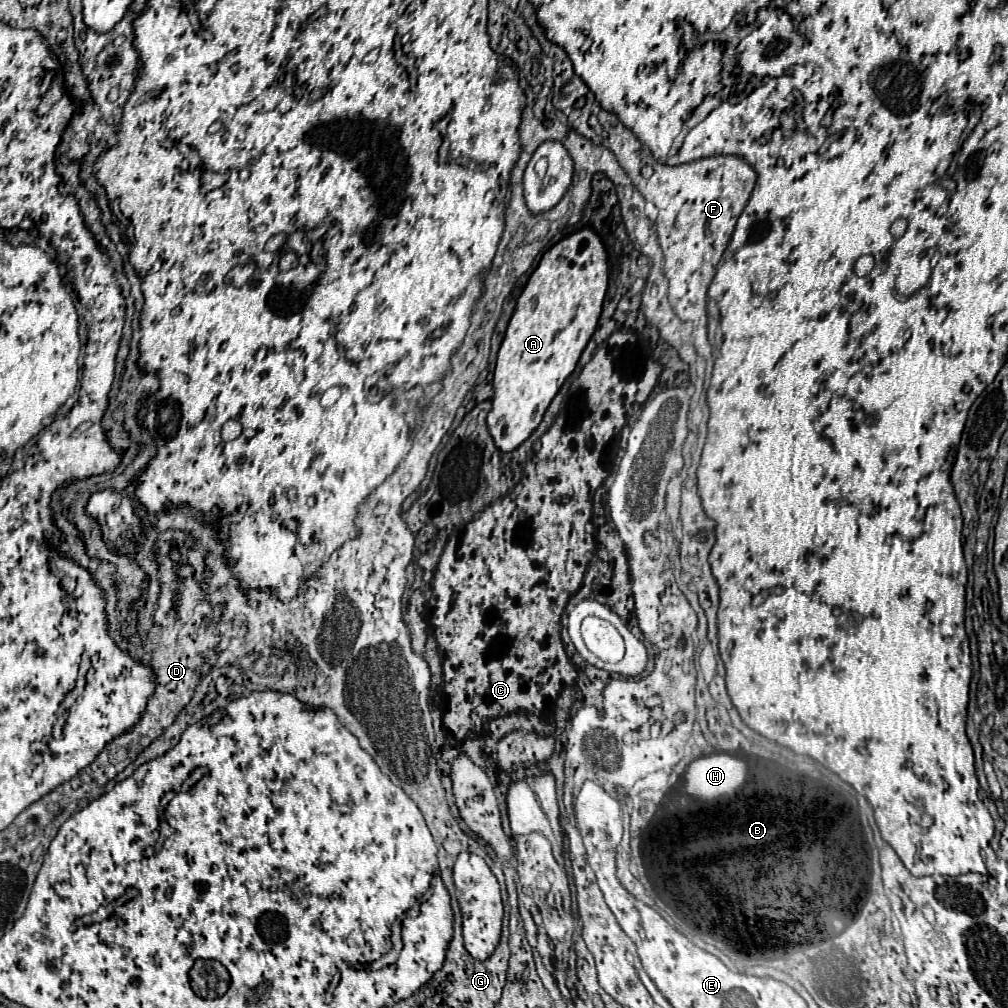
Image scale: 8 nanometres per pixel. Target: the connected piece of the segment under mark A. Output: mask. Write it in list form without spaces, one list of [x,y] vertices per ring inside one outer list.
[[[581,229],[565,237],[541,257],[517,301],[497,355],[495,395],[487,415],[487,427],[499,451],[511,453],[531,437],[549,403],[575,371],[583,349],[595,333],[607,279],[607,251],[591,229]]]

